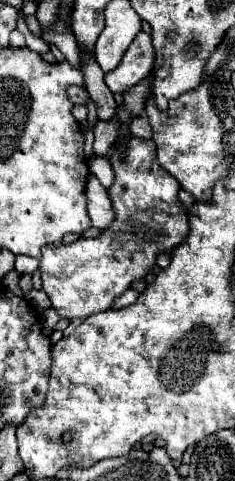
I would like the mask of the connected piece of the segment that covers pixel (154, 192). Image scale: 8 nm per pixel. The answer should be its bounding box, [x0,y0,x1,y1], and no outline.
[40,138,188,320]

